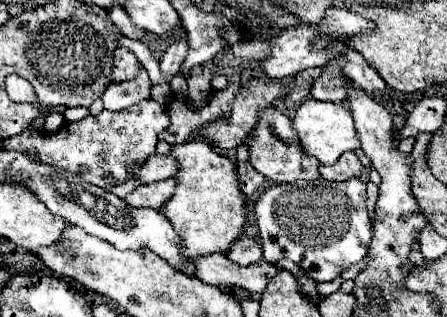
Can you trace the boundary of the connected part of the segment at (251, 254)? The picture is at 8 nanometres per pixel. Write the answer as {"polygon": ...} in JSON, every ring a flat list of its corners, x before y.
{"polygon":[[241,238,241,240,235,240,235,244,231,244,227,256,235,264,249,266,261,258,261,248,255,244,253,238]]}

